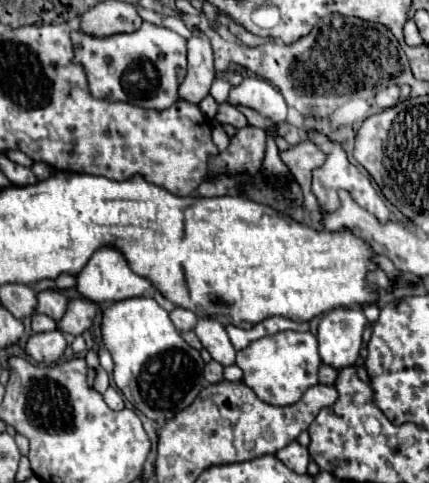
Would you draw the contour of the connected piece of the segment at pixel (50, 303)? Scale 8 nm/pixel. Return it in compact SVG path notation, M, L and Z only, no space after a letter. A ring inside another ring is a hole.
M45 290L45 292L39 292L37 294L37 312L39 314L47 314L51 316L55 322L61 320L61 316L65 314L65 308L67 308L67 298L63 294L59 294L57 290Z

